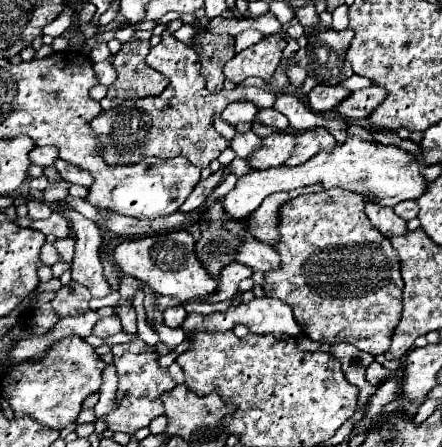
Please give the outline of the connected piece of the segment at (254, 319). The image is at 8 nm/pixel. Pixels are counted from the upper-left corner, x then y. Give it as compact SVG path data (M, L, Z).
M254 298L248 304L240 304L240 306L230 306L226 312L214 312L214 314L188 314L182 328L186 334L192 334L194 330L208 330L208 332L222 332L228 328L234 328L236 324L246 324L252 332L256 334L274 334L276 338L296 338L300 336L302 328L298 326L298 322L292 316L290 306L286 306L282 300L274 300L274 298Z

